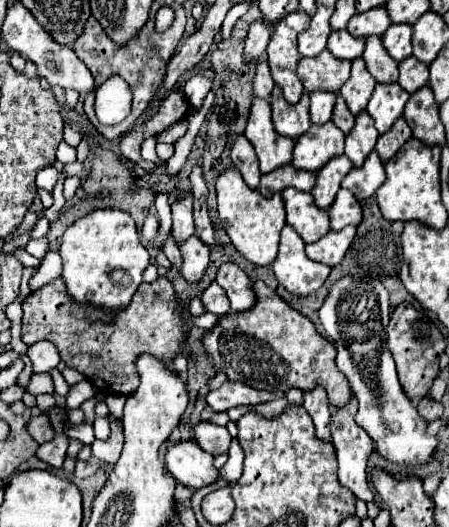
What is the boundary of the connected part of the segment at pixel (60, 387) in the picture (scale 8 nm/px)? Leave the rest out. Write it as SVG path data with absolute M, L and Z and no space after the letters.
M57 368L52 369L52 371L49 371L48 373L52 377L52 380L54 381L55 391L59 395L66 397L67 389L70 389L70 388L68 387L68 384L64 380L64 377L62 376L62 374L59 372Z

